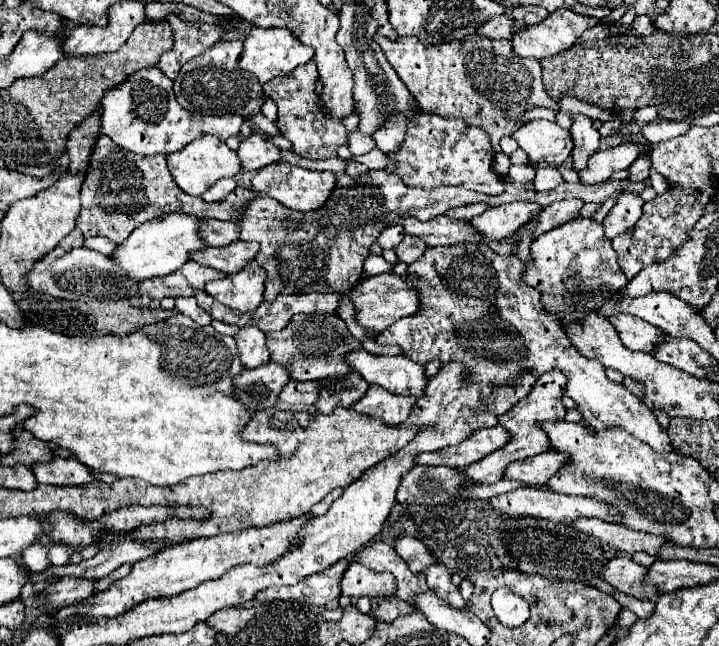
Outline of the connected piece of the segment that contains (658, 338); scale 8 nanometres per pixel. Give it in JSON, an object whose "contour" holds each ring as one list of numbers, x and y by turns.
{"contour":[[616,314,608,318,612,322,612,326,618,330,620,340,624,342,624,346,628,346,630,350,640,350,646,354,652,354,654,348,664,342,666,332,660,330,658,326,646,324,644,320,630,316,630,314]]}

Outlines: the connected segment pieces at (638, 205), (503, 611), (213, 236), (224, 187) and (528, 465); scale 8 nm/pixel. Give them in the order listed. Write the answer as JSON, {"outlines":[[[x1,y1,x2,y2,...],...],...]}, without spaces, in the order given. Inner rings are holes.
{"outlines":[[[634,192,620,194,616,206,604,218,606,238,612,240,614,236,630,230,638,222,638,218,642,216,642,206,644,206,644,200,638,194,634,194]],[[500,588,492,594,492,608,496,618,508,628,522,626,530,616,530,604,508,588]],[[208,220,208,226,204,226,204,238,208,238,210,246,228,246,240,240,240,224]],[[224,178,224,180,216,182,214,186,210,186,210,188,204,192,204,196,202,196,202,198,204,198,206,202,218,202,218,200,226,198,234,188,236,188,234,178]],[[544,452,540,456,532,456,520,462,512,462,504,474,504,478,520,480,528,486,546,484,550,476,554,476,562,466,570,464,570,456,566,452]]]}

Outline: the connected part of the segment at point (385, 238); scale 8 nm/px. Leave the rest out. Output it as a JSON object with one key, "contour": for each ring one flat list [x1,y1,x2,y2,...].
{"contour":[[390,226,390,228,382,230,378,242,384,250,388,250,388,248,396,248,402,238,404,238,404,230,400,230,400,226]]}

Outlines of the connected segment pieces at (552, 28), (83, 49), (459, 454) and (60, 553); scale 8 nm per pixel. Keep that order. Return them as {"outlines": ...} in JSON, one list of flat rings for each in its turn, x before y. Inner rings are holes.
{"outlines":[[[560,8,540,24,528,26,528,30,518,30,516,38,512,38,512,46,514,52,524,58,550,58,572,48,574,42,596,24,600,24,598,18,580,16,572,10]],[[116,2,116,6,112,6,112,10,108,12,110,24,106,28,98,28,98,26,74,26,68,32,68,38,62,44,62,52,64,56,92,56,92,54,106,54,106,52,116,52,122,44,126,44,126,40,130,38,132,30,144,22,144,6,140,6,140,2]],[[502,426,482,428,474,432,460,444,448,446,440,452,424,452,416,456,416,464,424,466,450,466,450,468,466,468,484,456,492,454,494,450,502,448,510,440,510,432]],[[52,546,50,552,48,552,48,558,56,566,66,566,70,562,70,554,68,554,68,550,64,546]]]}

